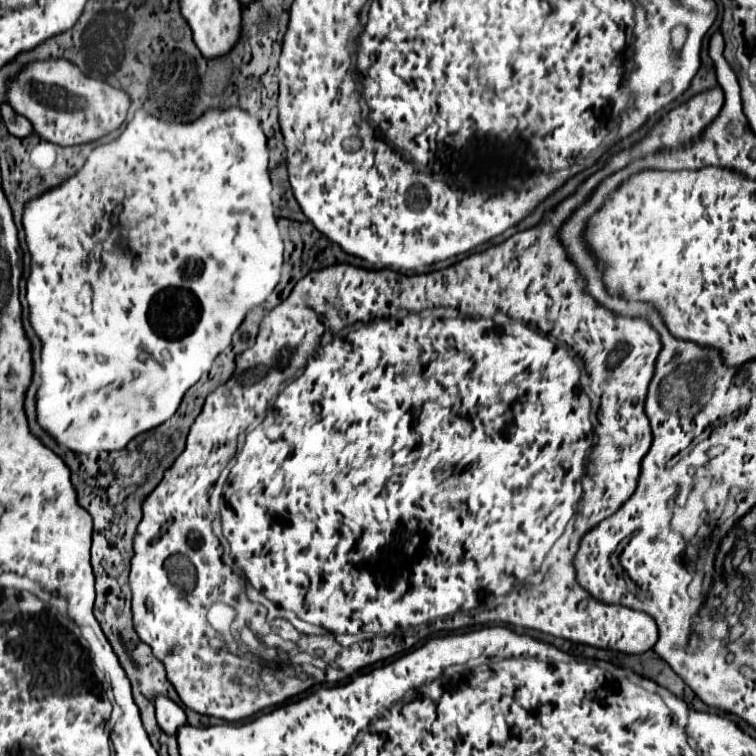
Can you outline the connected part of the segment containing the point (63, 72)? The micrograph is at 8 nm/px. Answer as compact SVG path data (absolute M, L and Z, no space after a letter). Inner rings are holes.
M49 60L35 62L17 76L11 84L9 106L31 120L35 134L59 146L75 146L117 130L125 122L129 96L107 82L85 76L67 60Z

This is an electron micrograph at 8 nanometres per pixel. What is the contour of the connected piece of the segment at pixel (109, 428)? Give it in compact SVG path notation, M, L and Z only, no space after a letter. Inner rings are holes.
M231 106L227 110L207 108L193 122L175 122L161 120L139 108L135 112L135 118L121 132L121 136L113 142L99 144L93 154L89 154L85 166L77 174L69 176L61 186L51 188L25 204L23 228L31 254L31 274L27 278L29 322L43 344L41 384L35 394L35 404L37 422L45 432L49 432L61 446L69 448L75 454L89 454L89 450L97 454L113 452L125 448L137 434L157 428L177 412L185 392L195 386L201 376L211 370L215 358L227 346L231 346L231 338L243 324L249 310L265 304L279 282L283 266L283 238L277 228L277 218L273 214L269 194L271 180L267 138L259 126L259 120L251 112L239 106ZM117 218L120 226L115 229ZM126 243L129 246L128 254L127 250L125 252L125 249L121 249ZM103 390L109 390L113 396L103 396Z

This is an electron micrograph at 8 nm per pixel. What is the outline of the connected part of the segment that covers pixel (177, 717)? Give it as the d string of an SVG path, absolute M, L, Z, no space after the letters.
M157 696L155 698L155 710L157 710L157 724L167 734L175 734L177 728L181 724L185 724L183 708L167 696Z

